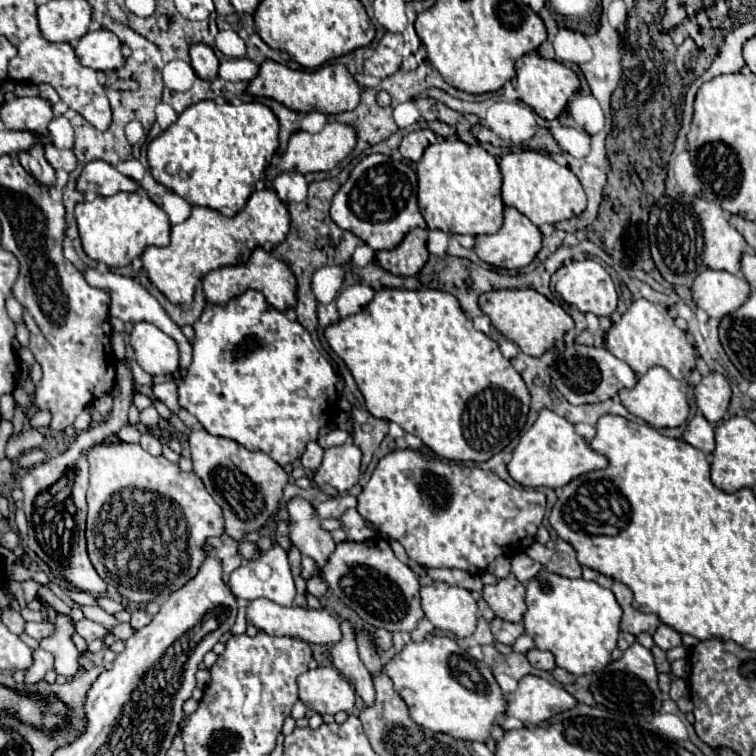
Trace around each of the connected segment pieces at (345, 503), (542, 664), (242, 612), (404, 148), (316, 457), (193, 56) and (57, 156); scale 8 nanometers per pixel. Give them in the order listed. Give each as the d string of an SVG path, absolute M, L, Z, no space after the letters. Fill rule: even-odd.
M346 494L346 496L336 496L336 498L328 498L320 504L316 504L316 512L320 518L340 518L348 508L356 506L356 498Z
M532 648L526 652L526 658L528 662L534 666L534 668L540 668L540 670L552 670L556 664L554 664L554 656L548 652L548 650L538 650L538 648Z
M246 607L239 608L237 618L234 626L230 629L230 632L234 635L240 635L246 633Z
M430 129L418 130L418 132L410 132L402 138L402 144L400 144L400 154L406 158L406 160L412 160L412 162L418 162L426 150L426 146L431 142L435 142L437 136Z
M308 442L306 450L304 450L302 458L300 458L300 462L302 462L302 466L306 470L314 472L320 466L320 462L322 462L322 454L324 454L324 450L322 450L322 446L318 442Z
M194 44L190 48L190 64L202 80L212 82L218 78L218 58L210 46Z
M46 142L44 144L44 154L46 154L46 160L50 162L50 166L54 170L66 170L66 172L72 172L76 168L76 156L72 150L60 150L56 148L54 144Z

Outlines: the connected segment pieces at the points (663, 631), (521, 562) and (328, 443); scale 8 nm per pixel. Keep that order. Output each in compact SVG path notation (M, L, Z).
M660 624L652 638L654 638L654 644L656 644L656 646L660 646L662 650L670 650L670 648L674 648L674 646L680 646L680 644L682 644L680 634L678 634L674 628L666 626L666 624Z
M518 554L512 558L512 574L522 582L522 584L528 584L528 580L536 578L542 570L546 570L540 562L532 560L530 556L526 554Z
M332 430L330 434L326 434L326 438L322 438L320 442L322 442L322 446L324 448L332 448L332 446L340 446L340 444L344 444L346 440L348 440L348 432L346 430Z

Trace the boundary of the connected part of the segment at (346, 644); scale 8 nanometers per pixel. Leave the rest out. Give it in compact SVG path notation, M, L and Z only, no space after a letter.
M342 622L342 632L344 632L344 638L332 646L332 662L346 676L346 680L354 686L356 694L364 700L364 704L372 706L376 700L372 676L362 664L362 660L358 658L354 628L348 622Z

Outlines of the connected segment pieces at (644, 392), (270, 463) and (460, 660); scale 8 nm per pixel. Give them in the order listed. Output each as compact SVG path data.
M654 366L644 376L640 376L632 390L620 390L620 400L634 416L646 420L652 428L676 428L680 424L684 424L688 418L686 384L672 378L660 366Z
M194 426L190 434L190 450L196 474L204 478L206 490L220 504L226 518L226 534L244 540L248 532L256 532L278 510L282 492L288 484L286 470L264 452L246 450L230 438L208 434L202 426Z
M426 636L422 642L408 642L402 652L398 652L390 662L384 666L386 674L394 682L394 690L404 698L410 718L432 732L448 734L456 740L470 740L470 742L490 742L492 728L498 726L496 718L506 716L506 698L500 690L494 674L488 670L486 662L480 662L466 654L454 640L442 636Z

